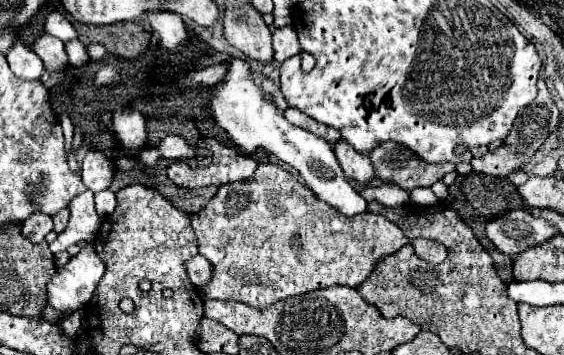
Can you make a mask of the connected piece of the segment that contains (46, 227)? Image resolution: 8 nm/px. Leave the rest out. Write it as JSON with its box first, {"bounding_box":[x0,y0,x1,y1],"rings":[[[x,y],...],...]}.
{"bounding_box":[22,214,52,242],"rings":[[[30,214],[22,222],[22,234],[30,242],[42,242],[48,232],[52,232],[52,218],[48,214]]]}

